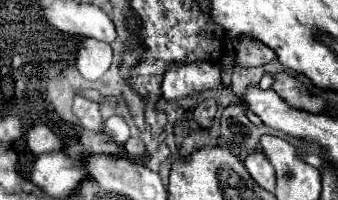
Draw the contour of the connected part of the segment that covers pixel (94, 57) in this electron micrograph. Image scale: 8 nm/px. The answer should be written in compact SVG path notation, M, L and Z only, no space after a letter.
M82 39L78 51L78 71L84 79L100 79L112 65L112 47L96 39Z

